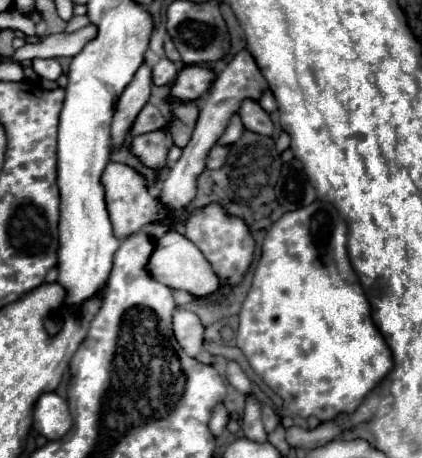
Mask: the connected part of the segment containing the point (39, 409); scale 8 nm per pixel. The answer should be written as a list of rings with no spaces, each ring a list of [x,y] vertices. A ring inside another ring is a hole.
[[[57,393],[41,395],[35,405],[35,427],[51,441],[61,439],[73,427],[67,401]]]

